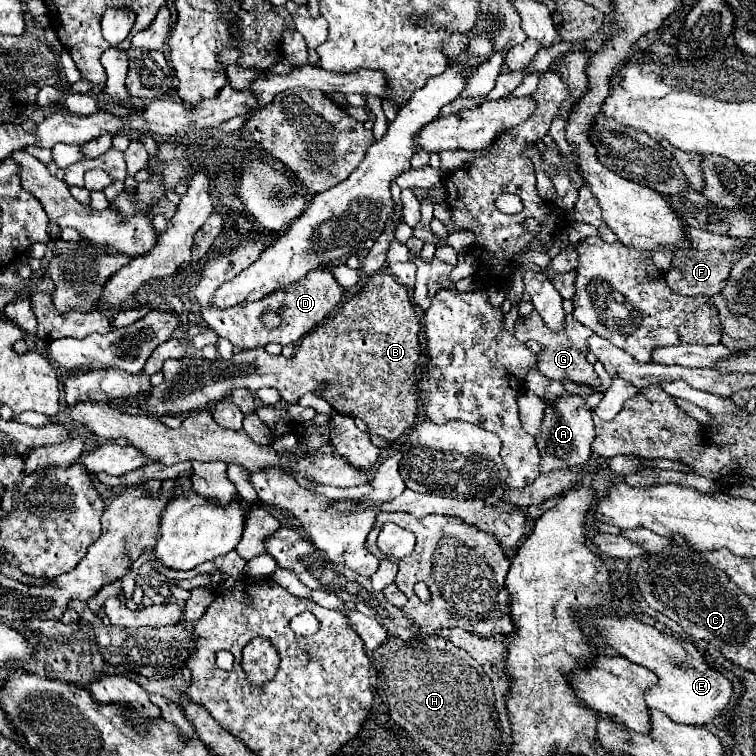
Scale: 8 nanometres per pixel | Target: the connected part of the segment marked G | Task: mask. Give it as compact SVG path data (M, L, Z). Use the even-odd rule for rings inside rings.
M531 312L529 316L521 316L515 324L515 336L521 340L521 342L527 342L527 340L535 340L541 344L541 352L537 354L539 358L539 370L551 378L551 380L573 380L577 384L587 384L595 390L599 390L599 378L597 374L593 372L593 364L587 360L587 354L589 354L589 348L587 348L587 338L591 336L591 328L579 324L571 314L565 316L565 328L563 332L553 332L551 328L543 326L543 320L539 316L539 312Z

